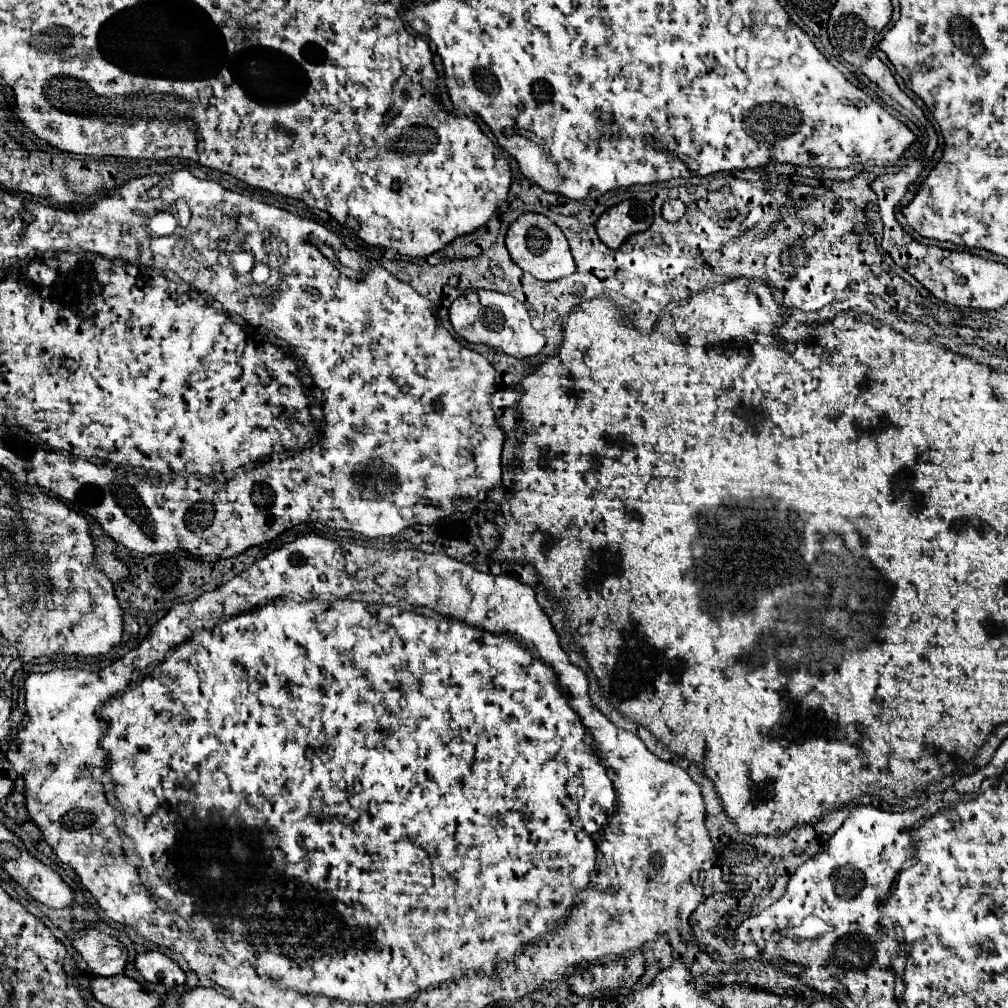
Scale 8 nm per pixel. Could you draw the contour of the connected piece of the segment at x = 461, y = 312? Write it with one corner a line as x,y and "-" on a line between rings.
484,288
478,290
476,294
478,294
478,302
474,302
474,304
468,302
466,296
458,296
452,302
450,322
456,330
456,334
460,334
462,338
466,338
472,344
486,344
486,346
496,348
514,358
536,356
544,348
546,338
532,328
528,310
524,308
522,302
518,302
510,294
500,294
500,292
484,290

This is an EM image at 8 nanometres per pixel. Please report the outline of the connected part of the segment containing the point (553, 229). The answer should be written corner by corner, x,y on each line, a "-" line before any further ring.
526,212
522,216
518,216
508,232
506,232
506,248
512,256
512,260
526,272
530,272
534,278
538,280
558,280
562,276
574,274
574,260
570,254
570,246
568,240
564,238
562,230
548,220
544,214
534,214
534,212

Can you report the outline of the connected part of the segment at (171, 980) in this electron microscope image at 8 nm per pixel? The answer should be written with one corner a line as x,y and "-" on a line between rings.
150,950
144,954
138,954
136,958
136,968
148,982
158,982
164,984
166,988
182,986
186,982
184,970
166,954
160,950

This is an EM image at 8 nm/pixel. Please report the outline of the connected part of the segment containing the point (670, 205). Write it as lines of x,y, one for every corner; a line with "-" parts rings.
668,200
664,206
662,206
662,216
664,220
668,222
678,222
686,212
686,206
682,200

